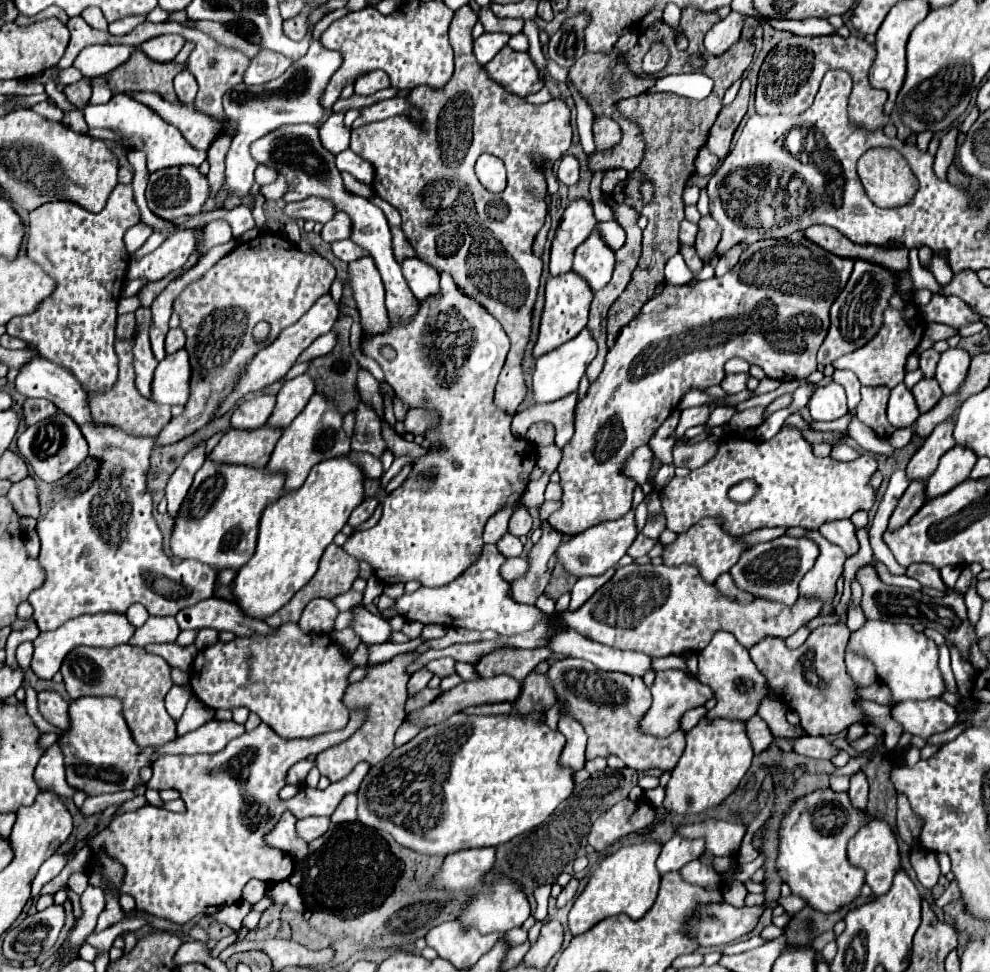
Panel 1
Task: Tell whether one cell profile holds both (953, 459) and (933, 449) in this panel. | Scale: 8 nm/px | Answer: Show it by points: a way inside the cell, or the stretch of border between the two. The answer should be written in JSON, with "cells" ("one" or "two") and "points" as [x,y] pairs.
{"cells":"two","points":[[926,481],[936,471],[940,458],[957,445]]}

